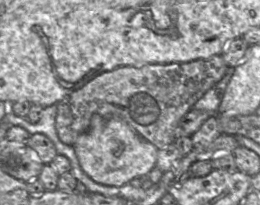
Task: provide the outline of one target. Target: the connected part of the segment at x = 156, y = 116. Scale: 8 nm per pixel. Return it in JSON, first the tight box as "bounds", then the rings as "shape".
{"bounds":[56,55,228,149],"shape":[[[215,55],[208,59],[200,59],[196,61],[186,62],[186,63],[170,63],[170,64],[150,64],[150,65],[144,65],[141,67],[133,67],[133,66],[124,66],[124,67],[118,67],[112,71],[107,71],[104,73],[101,73],[100,75],[93,78],[91,81],[89,81],[87,84],[85,84],[80,89],[72,92],[71,94],[67,95],[63,98],[59,103],[57,103],[57,116],[56,116],[56,130],[59,139],[67,144],[73,146],[75,142],[77,141],[78,137],[86,132],[92,122],[95,118],[101,117],[103,119],[120,119],[125,121],[129,126],[131,126],[142,138],[152,143],[154,146],[156,146],[158,149],[162,149],[172,143],[174,143],[176,139],[175,131],[176,128],[181,121],[181,119],[192,110],[195,103],[202,98],[202,96],[210,90],[214,85],[216,85],[226,74],[228,70],[228,65],[223,60],[221,55]]]}

